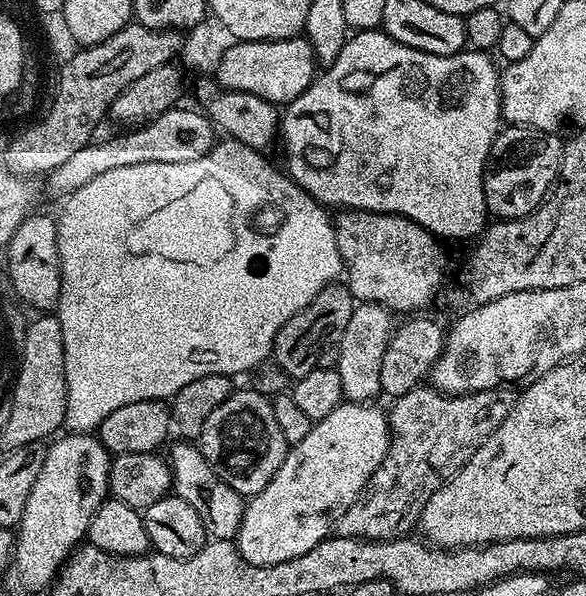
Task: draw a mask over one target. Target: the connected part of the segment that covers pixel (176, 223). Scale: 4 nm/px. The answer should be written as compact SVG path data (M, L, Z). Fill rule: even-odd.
M234 140L216 141L215 147L199 160L181 164L149 162L112 168L102 176L81 184L77 192L67 195L63 211L57 214L57 252L61 264L61 296L57 317L61 324L61 340L65 348L65 384L67 385L67 417L65 426L71 432L95 432L111 412L125 404L155 399L170 400L177 391L201 376L225 374L236 376L251 372L272 357L277 332L297 312L311 303L321 288L332 285L344 273L337 248L335 224L330 214L308 196L282 169L275 170L260 151Z

